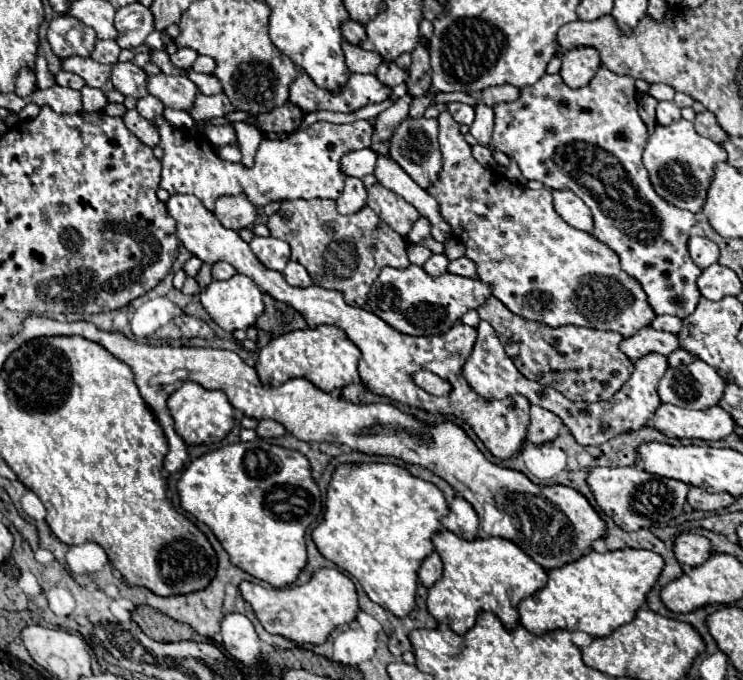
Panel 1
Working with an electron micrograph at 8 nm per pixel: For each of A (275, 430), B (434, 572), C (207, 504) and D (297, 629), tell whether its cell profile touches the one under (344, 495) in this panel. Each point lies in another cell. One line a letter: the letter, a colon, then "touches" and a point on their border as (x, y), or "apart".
A: apart
B: touches (420, 566)
C: touches (317, 521)
D: touches (347, 574)

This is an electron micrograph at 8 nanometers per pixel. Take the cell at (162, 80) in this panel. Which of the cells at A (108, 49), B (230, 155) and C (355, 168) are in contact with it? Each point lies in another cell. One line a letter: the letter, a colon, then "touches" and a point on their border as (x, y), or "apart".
A: apart
B: apart
C: apart

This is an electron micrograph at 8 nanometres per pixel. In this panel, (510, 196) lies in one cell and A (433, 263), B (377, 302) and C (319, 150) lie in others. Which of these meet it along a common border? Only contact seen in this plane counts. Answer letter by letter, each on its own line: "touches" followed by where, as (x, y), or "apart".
A: apart
B: touches (486, 282)
C: apart

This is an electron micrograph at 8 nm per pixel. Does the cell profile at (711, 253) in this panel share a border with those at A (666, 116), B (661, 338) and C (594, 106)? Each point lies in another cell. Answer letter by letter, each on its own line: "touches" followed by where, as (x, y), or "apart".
A: apart
B: apart
C: touches (690, 255)

